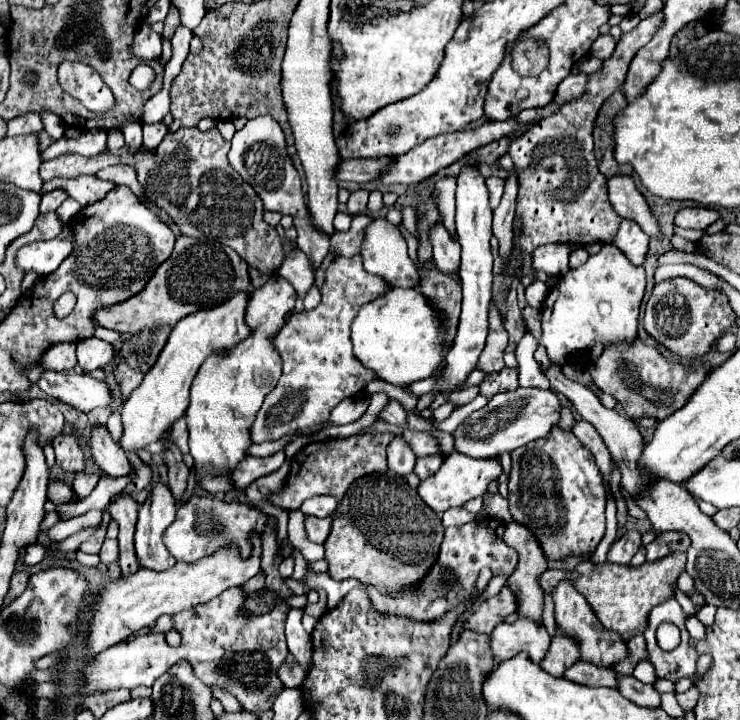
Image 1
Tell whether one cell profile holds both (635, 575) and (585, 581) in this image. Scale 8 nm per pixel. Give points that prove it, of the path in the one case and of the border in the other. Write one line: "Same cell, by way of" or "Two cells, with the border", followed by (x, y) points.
Same cell, by way of (600, 582)

